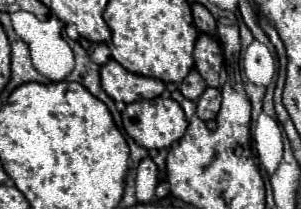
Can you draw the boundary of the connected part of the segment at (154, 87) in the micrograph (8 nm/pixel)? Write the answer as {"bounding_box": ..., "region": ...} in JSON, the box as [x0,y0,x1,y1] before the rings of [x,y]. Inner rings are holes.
{"bounding_box":[100,60,164,104],"region":[[[110,60],[100,70],[104,92],[116,100],[130,104],[134,100],[152,100],[164,92],[164,82],[156,78],[146,78],[124,70],[116,60]]]}

